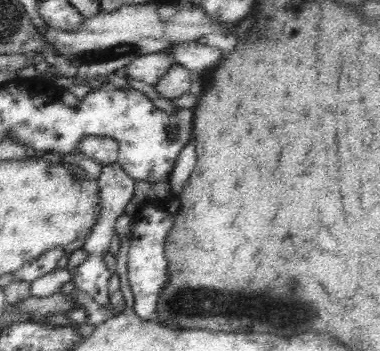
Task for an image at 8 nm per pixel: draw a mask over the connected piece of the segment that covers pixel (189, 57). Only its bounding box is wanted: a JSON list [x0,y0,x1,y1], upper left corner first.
[167,41,225,73]

